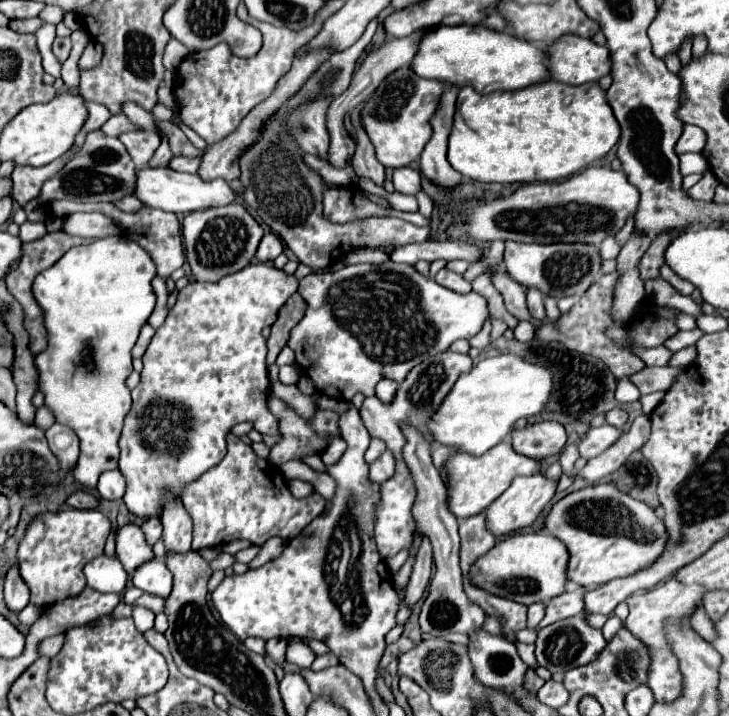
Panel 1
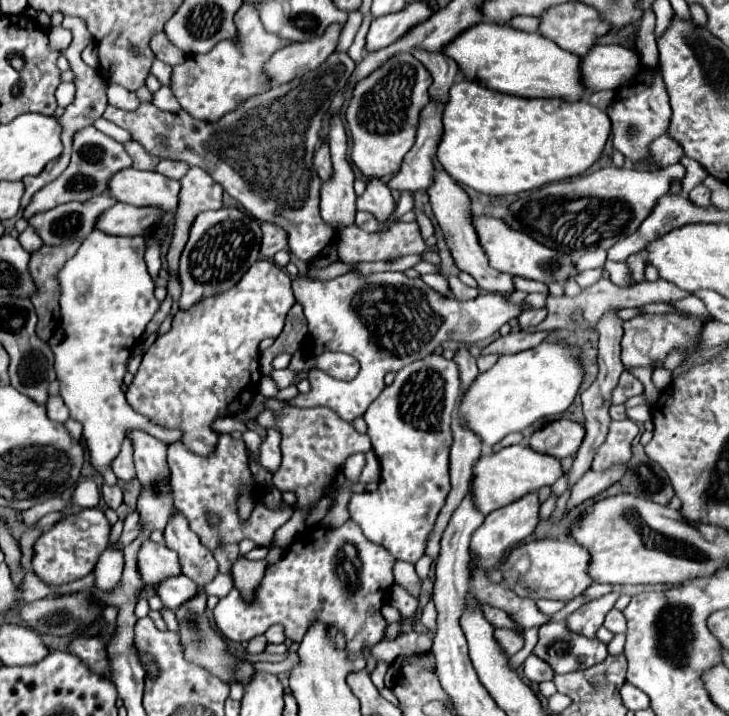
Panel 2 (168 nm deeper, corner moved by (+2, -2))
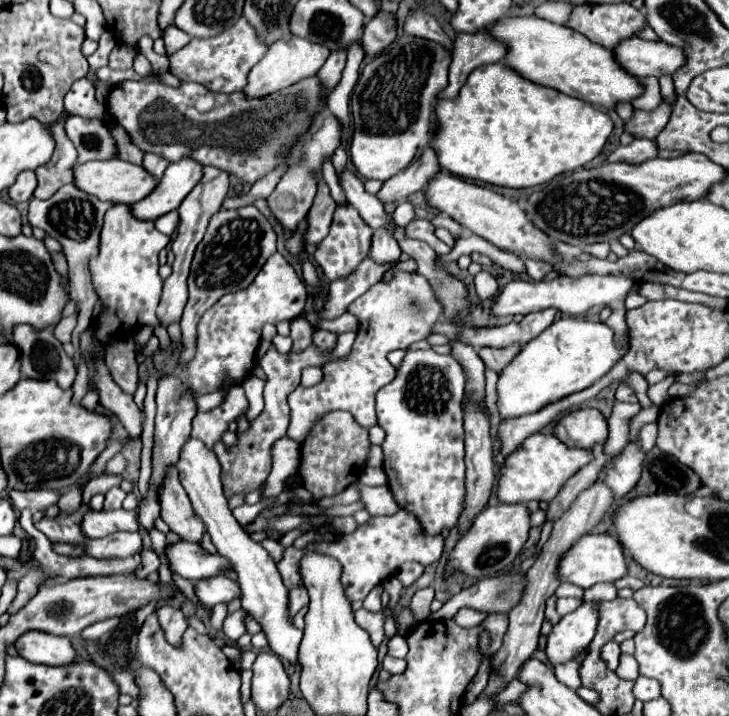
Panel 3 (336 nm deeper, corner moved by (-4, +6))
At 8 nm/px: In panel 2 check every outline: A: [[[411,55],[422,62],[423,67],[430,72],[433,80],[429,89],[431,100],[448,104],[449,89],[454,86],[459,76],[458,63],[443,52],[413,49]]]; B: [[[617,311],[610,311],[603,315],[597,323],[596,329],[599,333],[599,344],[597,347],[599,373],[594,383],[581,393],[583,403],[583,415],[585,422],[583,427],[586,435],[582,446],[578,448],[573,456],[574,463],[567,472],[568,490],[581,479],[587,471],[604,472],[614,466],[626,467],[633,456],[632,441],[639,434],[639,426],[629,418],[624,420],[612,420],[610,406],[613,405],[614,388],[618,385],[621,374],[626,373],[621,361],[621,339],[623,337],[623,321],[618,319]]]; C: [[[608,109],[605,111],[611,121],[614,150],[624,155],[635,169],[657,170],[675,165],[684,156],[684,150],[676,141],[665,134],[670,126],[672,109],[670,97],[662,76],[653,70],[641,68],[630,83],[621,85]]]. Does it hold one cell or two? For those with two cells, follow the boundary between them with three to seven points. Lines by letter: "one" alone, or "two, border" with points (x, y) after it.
A: one
B: two, border (613, 420), (609, 424), (608, 432), (602, 444), (595, 452), (590, 465), (591, 470)
C: two, border (664, 134), (659, 135), (648, 146), (647, 161), (656, 168)

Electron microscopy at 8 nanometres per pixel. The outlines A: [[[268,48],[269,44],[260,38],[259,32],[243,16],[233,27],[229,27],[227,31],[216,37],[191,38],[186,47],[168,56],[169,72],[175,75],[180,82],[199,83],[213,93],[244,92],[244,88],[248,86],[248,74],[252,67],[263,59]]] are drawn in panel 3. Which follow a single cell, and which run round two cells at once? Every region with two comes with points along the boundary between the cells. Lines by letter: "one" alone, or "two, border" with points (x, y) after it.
A: one

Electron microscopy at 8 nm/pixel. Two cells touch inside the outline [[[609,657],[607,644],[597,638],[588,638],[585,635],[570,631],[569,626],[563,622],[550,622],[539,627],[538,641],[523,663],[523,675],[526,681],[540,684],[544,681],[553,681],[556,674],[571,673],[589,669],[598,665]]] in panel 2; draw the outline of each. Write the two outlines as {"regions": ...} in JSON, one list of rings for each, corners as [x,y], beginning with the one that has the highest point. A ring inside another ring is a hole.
{"regions":[[[[550,622],[539,627],[533,654],[551,665],[556,674],[589,669],[609,657],[607,644],[576,634],[563,622]]],[[[530,654],[523,663],[523,675],[526,681],[540,684],[544,681],[553,681],[556,673],[551,665],[546,664],[544,660],[540,660],[536,655]]]]}

